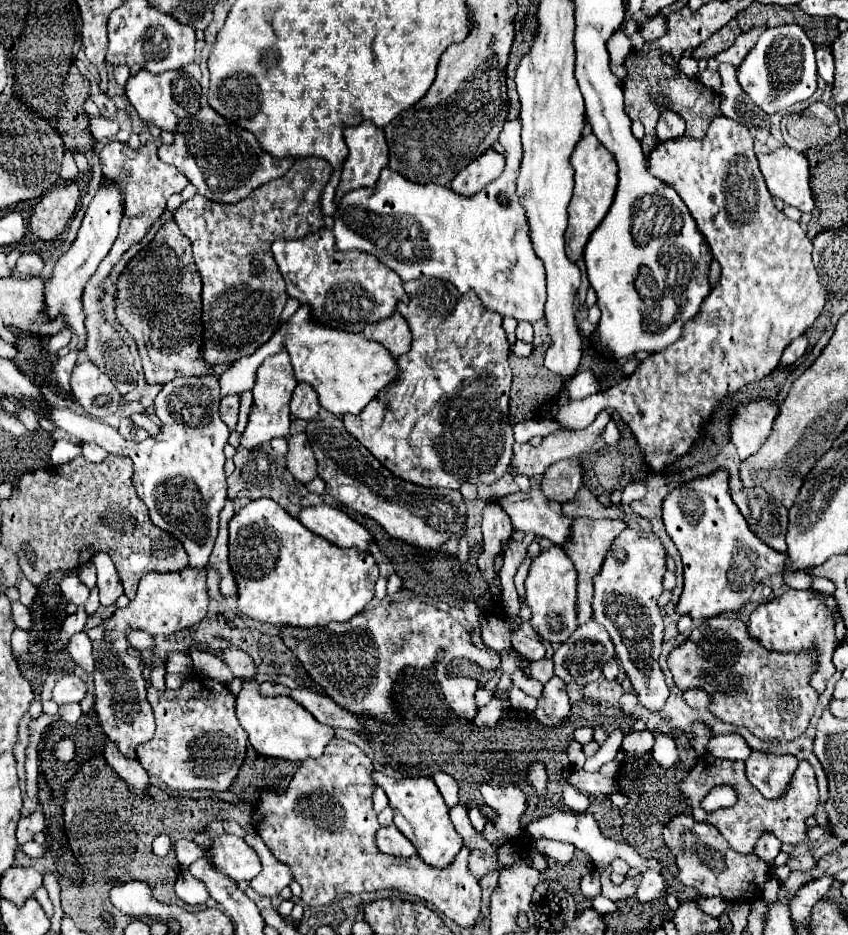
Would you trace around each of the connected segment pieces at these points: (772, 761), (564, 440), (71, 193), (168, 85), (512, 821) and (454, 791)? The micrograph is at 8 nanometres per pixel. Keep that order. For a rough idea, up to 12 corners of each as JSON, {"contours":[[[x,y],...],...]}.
{"contours":[[[754,751],[746,759],[748,781],[778,799],[798,759]],[[600,411],[582,431],[560,431],[534,447],[516,443],[512,475],[538,477],[580,457],[610,421]],[[64,153],[60,177],[32,211],[30,229],[50,241],[66,229],[81,197],[78,169]],[[140,69],[126,99],[142,123],[176,133],[198,113],[200,83],[182,69]],[[514,783],[480,785],[496,817],[482,829],[490,845],[522,837],[520,817],[528,807]],[[436,773],[434,783],[448,809],[458,805],[458,785],[446,773]]]}

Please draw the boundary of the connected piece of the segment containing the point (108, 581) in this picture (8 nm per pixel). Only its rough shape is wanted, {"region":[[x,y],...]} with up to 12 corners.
{"region":[[104,551],[92,557],[98,571],[100,605],[122,595],[112,559]]}

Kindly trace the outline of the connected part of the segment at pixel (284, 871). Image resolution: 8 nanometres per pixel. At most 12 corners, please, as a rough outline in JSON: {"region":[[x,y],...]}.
{"region":[[256,833],[244,841],[262,871],[250,881],[260,897],[276,897],[292,881],[290,869]]}

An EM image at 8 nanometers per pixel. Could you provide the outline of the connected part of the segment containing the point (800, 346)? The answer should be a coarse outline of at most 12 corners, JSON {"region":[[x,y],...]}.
{"region":[[802,335],[794,339],[782,355],[782,365],[796,363],[808,347]]}

